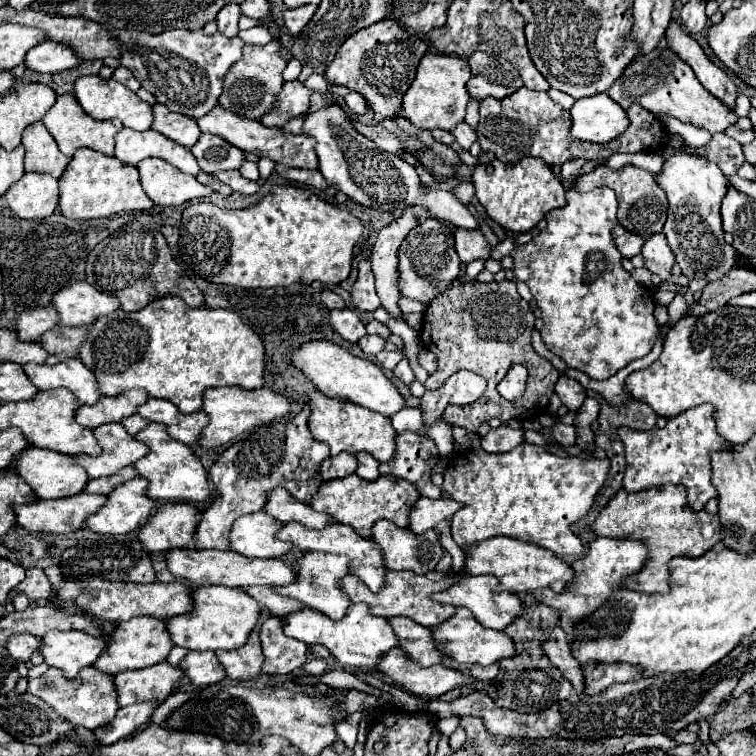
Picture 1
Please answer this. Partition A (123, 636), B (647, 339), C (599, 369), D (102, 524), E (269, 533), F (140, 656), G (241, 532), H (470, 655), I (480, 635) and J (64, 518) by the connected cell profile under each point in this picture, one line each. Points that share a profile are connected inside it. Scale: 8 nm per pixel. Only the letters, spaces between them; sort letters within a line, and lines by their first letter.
A F
B C
D
E G
H I
J

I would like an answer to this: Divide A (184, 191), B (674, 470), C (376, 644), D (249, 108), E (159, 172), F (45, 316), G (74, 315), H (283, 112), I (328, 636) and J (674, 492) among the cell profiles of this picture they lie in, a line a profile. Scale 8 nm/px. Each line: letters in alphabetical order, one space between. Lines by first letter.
A E
B
C I
D
F
G
H
J

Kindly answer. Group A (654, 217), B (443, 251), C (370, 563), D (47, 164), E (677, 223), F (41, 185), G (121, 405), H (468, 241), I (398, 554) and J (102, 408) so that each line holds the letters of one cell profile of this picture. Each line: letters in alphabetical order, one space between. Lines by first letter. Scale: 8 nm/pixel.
A
B
C
D
E
F
G J
H
I

